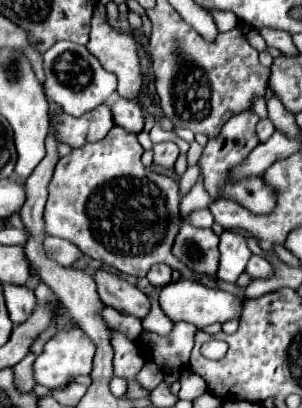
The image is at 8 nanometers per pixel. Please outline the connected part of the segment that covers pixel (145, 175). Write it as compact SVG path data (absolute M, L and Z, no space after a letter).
M112 127L104 139L100 139L96 143L88 143L84 147L78 147L70 155L62 157L54 169L56 173L48 187L50 195L48 195L48 203L44 209L44 229L52 237L68 239L84 255L90 257L90 253L92 253L92 259L112 265L120 273L146 277L146 273L150 271L152 265L166 263L172 269L182 271L182 275L186 279L200 281L200 277L196 277L196 273L188 273L188 269L184 269L184 265L180 265L180 261L176 261L176 257L172 257L172 253L170 253L172 241L174 241L174 237L178 233L178 225L180 225L178 183L166 175L158 175L158 173L152 173L150 169L146 169L140 163L142 153L144 153L144 149L138 143L134 133L124 133L124 129L120 129L120 127Z

